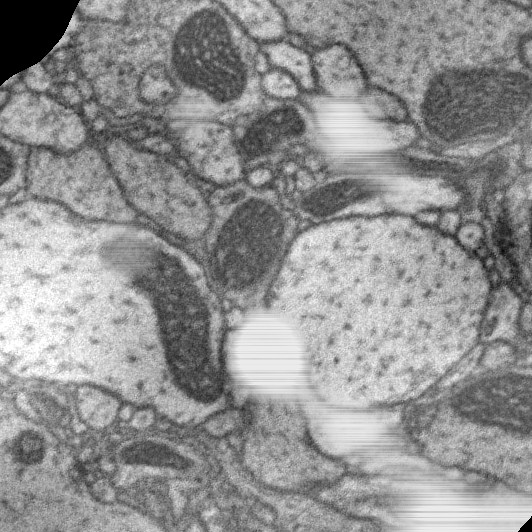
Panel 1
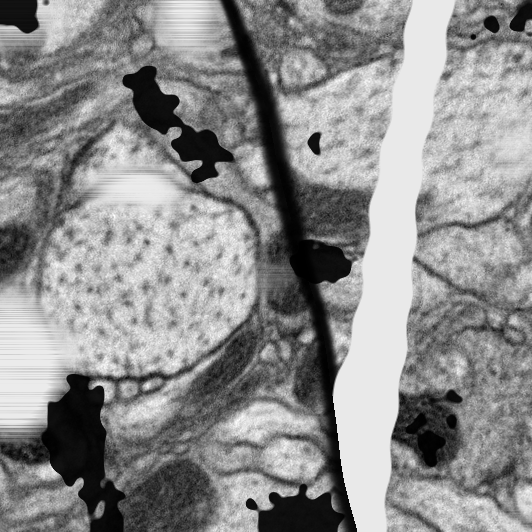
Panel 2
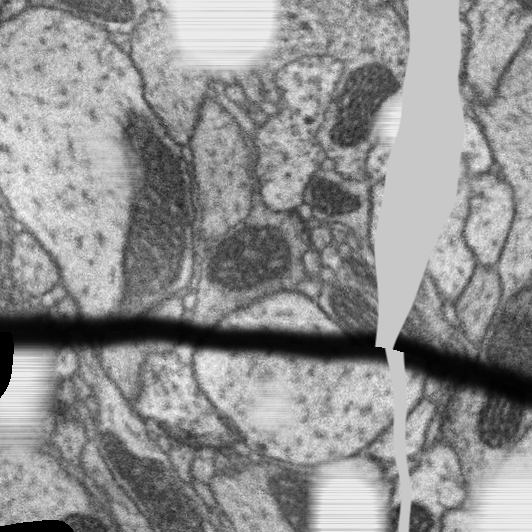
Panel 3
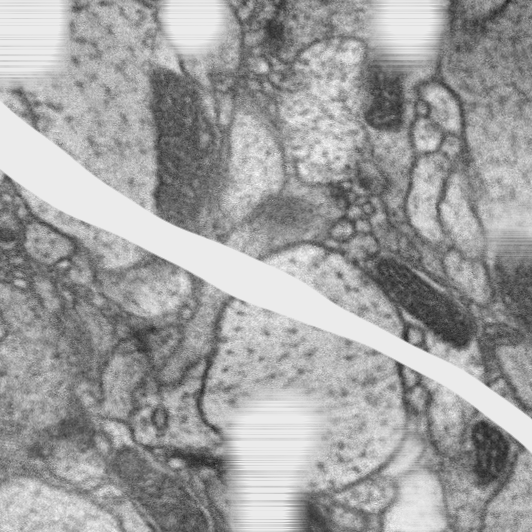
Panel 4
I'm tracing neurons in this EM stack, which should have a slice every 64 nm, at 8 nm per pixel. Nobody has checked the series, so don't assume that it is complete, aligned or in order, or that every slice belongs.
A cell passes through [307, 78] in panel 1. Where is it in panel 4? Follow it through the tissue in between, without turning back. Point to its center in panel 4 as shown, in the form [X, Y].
[446, 108]

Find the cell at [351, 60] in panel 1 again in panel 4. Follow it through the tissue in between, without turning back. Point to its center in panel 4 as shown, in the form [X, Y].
[458, 217]

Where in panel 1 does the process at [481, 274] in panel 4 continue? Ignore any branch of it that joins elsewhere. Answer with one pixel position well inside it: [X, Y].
[379, 102]

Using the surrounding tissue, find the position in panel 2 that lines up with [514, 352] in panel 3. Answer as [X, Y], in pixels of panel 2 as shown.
[168, 491]

